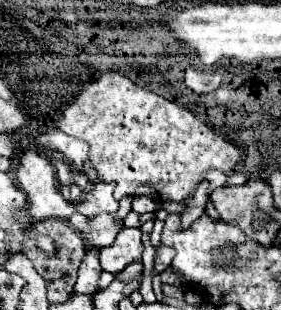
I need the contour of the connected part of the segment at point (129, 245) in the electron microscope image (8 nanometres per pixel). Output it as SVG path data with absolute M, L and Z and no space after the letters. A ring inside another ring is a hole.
M123 228L111 246L101 248L101 268L115 274L127 264L141 260L143 248L141 228Z

